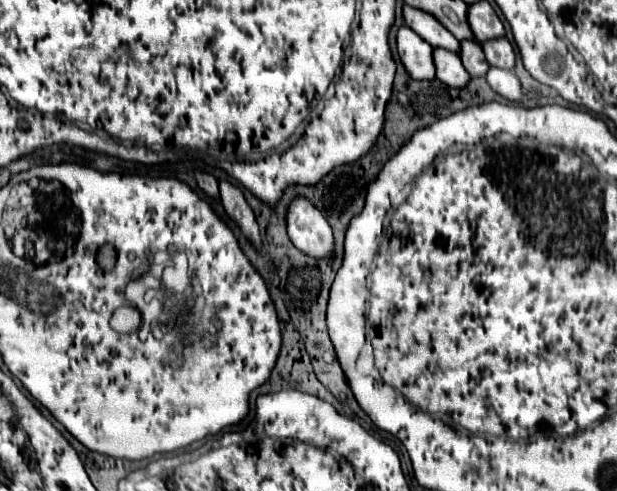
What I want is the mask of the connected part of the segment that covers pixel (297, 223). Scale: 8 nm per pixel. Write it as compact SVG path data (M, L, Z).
M293 197L287 207L287 233L297 249L311 257L327 257L333 249L333 233L327 219L307 201Z

